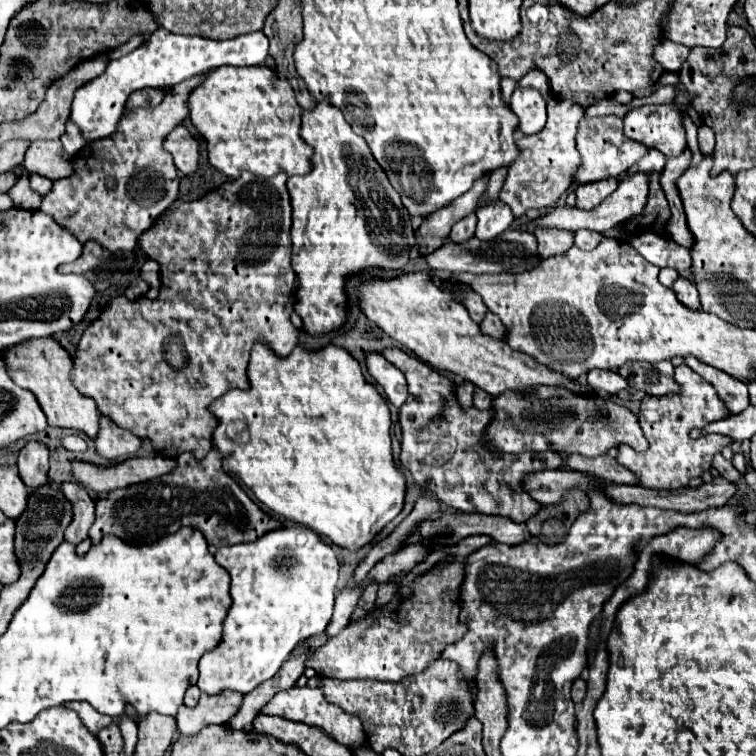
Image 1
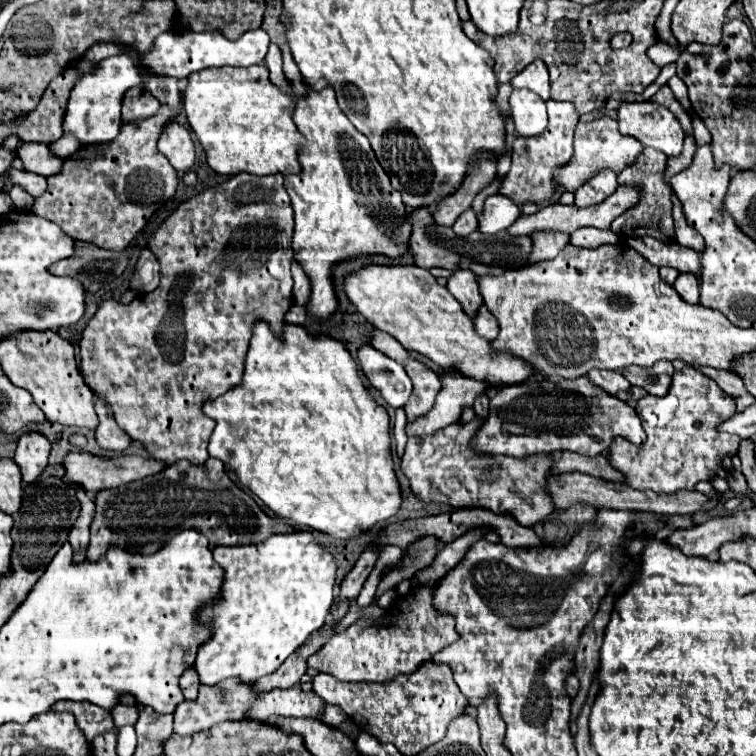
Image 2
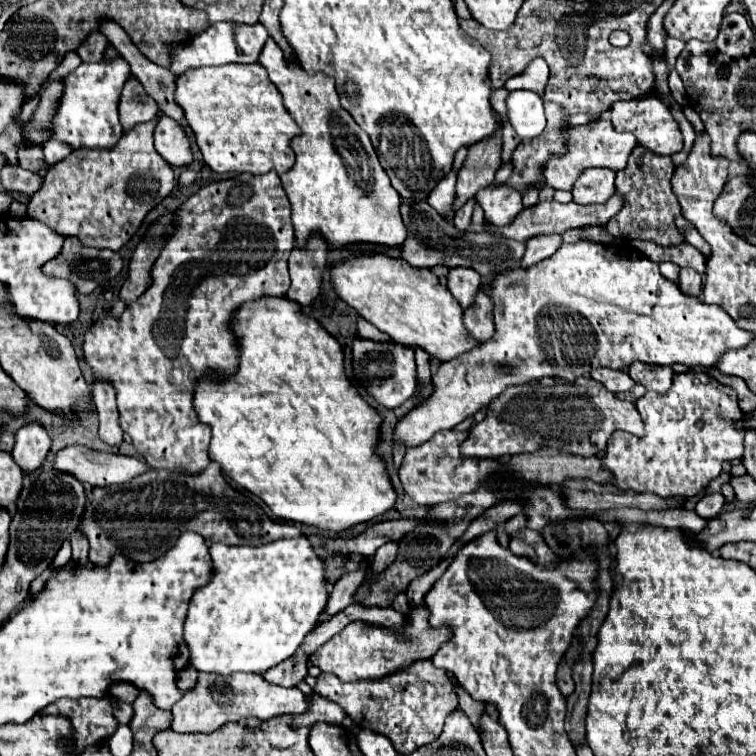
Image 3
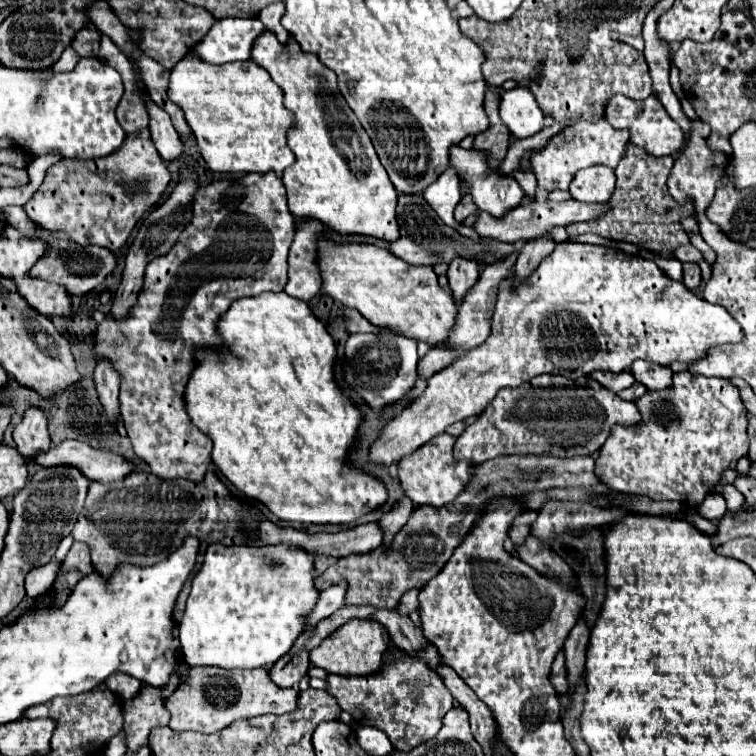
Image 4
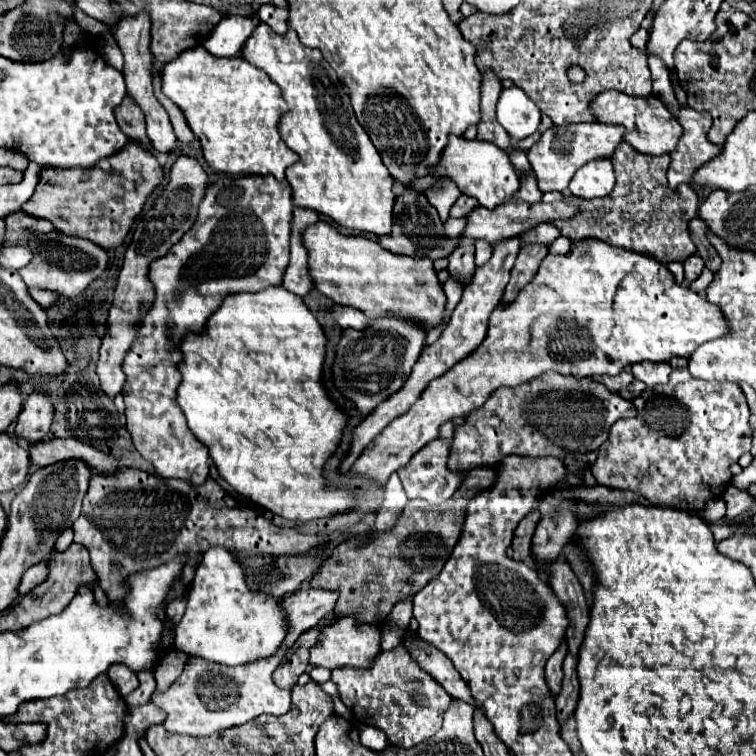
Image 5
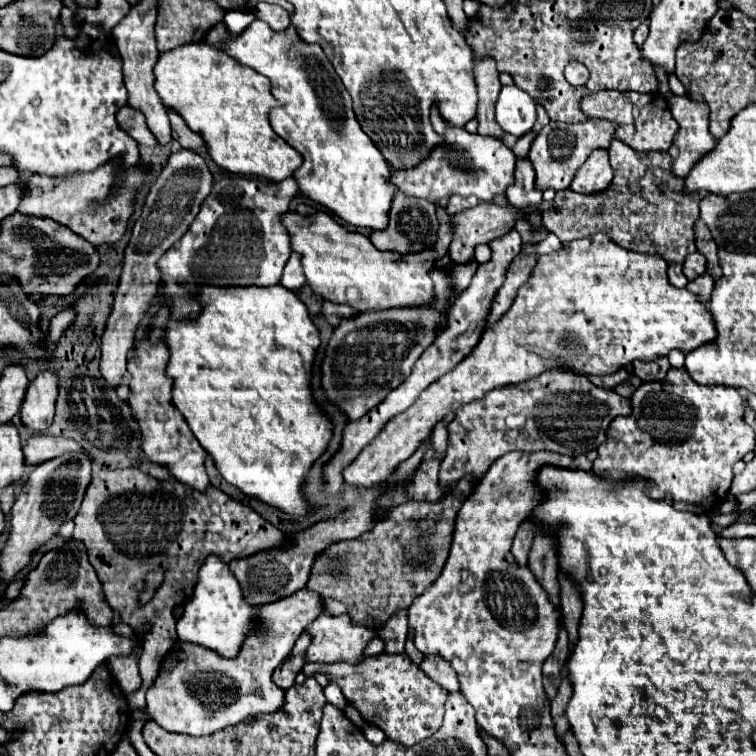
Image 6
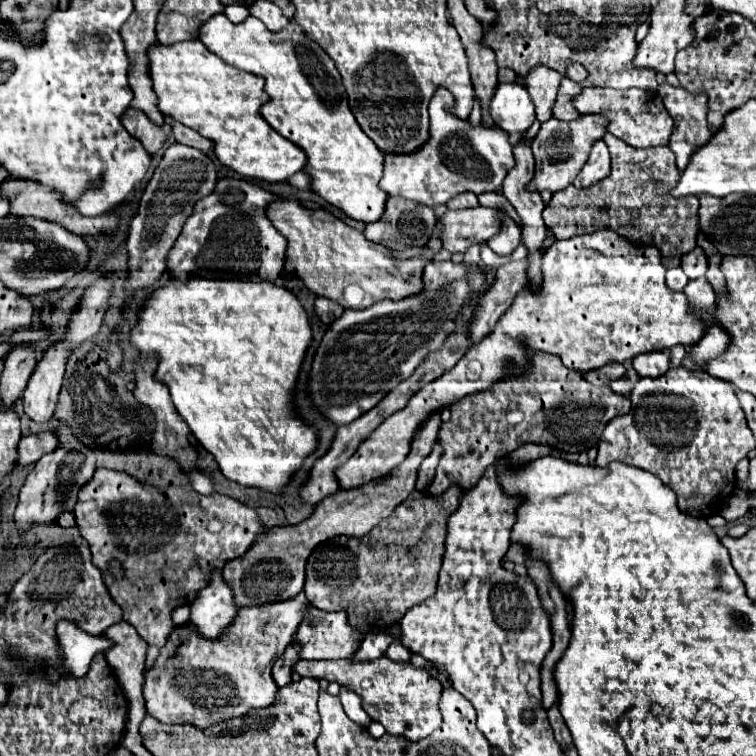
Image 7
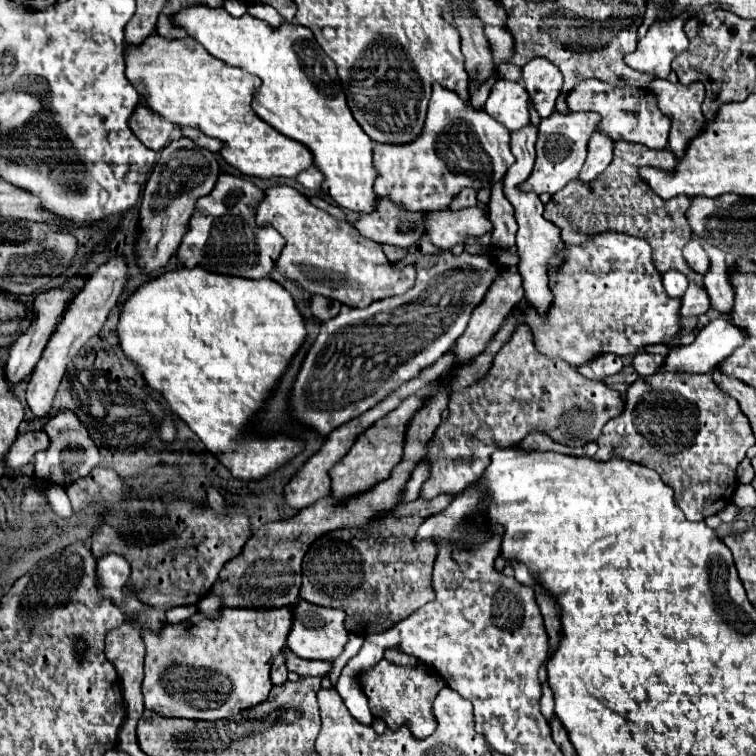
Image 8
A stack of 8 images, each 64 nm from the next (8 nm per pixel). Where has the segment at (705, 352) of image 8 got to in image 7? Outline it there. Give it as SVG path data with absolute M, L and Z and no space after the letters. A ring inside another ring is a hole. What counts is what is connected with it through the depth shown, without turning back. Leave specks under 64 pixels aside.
M712 324L710 330L706 330L706 338L702 338L702 342L698 342L698 346L692 346L688 350L688 354L702 366L702 362L708 362L710 358L722 354L722 350L726 350L730 336L726 334L726 330L722 330L720 326Z

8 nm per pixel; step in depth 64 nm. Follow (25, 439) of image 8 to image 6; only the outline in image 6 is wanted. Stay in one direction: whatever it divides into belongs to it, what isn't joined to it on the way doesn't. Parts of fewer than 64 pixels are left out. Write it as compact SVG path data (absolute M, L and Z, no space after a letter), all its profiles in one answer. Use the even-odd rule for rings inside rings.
M38 434L32 436L24 448L26 454L26 464L28 466L38 466L42 462L48 462L52 458L58 458L66 452L84 452L84 448L74 442L72 438L64 436L48 436L48 434Z

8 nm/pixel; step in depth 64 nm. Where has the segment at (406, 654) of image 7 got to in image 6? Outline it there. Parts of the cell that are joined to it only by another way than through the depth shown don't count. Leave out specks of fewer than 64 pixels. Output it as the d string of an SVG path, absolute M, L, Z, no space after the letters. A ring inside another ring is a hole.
M398 610L386 624L384 628L378 630L378 636L384 638L384 652L390 654L400 654L404 652L404 642L408 634L408 610Z

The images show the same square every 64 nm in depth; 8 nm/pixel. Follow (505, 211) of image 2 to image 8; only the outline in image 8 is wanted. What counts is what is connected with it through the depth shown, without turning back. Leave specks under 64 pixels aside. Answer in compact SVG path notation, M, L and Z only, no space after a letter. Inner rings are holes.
M434 84L422 138L416 138L410 146L376 144L378 178L374 190L380 198L390 198L406 210L444 210L462 188L480 190L498 184L512 164L510 132L488 118L486 112L474 112L470 102L464 102L458 94Z

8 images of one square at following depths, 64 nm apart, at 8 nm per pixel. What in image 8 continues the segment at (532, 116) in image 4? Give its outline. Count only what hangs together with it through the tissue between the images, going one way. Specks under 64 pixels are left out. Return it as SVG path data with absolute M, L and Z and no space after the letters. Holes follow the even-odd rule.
M496 80L490 90L488 102L484 110L504 124L510 132L524 128L530 124L530 110L528 110L528 92L520 82L510 80Z

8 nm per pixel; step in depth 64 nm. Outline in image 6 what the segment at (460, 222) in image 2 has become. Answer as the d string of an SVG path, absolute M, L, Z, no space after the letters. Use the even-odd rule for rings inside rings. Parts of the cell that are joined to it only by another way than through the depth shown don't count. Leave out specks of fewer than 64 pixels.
M454 196L454 198L450 198L450 204L448 204L448 208L446 208L446 212L452 216L452 214L460 214L460 212L464 212L464 210L468 210L468 208L474 208L474 206L478 206L478 198L474 198L474 196Z

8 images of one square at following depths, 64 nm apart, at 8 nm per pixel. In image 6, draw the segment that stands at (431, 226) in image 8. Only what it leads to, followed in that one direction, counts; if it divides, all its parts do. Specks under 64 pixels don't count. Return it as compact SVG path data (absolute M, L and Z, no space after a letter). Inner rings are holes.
M480 202L476 208L452 216L452 222L456 224L454 240L448 252L452 264L472 262L476 244L492 242L494 238L504 236L522 216L522 210L514 208L510 202L506 206Z

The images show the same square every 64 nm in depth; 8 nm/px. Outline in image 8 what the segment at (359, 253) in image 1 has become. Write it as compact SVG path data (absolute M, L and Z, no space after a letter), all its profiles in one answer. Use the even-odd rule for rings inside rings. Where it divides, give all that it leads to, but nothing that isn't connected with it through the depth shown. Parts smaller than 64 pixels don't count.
M190 6L186 12L176 14L174 20L188 30L212 56L226 64L240 66L262 80L254 96L254 112L280 134L304 144L312 156L314 166L324 174L322 192L328 194L340 208L356 214L372 214L376 210L372 164L374 142L362 134L354 120L334 62L318 46L316 38L300 24L284 22L280 28L270 28L264 20L250 14L230 18L224 8L210 10Z

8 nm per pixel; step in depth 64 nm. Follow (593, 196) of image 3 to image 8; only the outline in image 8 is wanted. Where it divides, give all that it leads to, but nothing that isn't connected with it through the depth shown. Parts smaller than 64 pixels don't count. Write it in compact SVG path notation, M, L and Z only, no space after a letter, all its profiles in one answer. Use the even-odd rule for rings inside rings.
M594 132L594 138L590 138L588 146L588 158L578 180L592 182L598 174L602 174L608 168L610 160L612 160L612 140L602 132Z

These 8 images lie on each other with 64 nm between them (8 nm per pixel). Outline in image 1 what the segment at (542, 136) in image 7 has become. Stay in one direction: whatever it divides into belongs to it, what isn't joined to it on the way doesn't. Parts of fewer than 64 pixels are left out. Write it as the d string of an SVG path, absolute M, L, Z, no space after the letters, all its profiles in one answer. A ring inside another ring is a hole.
M618 116L582 118L582 122L578 126L576 146L582 156L582 170L578 170L578 182L574 186L596 182L600 178L618 178L648 152L648 148L644 144L634 142L624 136L622 118L618 118Z

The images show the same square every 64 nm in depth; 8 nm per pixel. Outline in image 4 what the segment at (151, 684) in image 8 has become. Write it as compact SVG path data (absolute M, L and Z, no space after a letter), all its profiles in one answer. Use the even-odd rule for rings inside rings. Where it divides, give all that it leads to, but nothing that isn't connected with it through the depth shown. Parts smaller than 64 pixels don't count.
M336 582L328 590L322 590L322 598L318 598L318 606L314 608L314 618L310 618L310 626L340 610L344 606L346 590L348 590L348 582ZM194 666L184 684L164 702L170 710L170 728L176 732L220 732L240 718L254 718L262 714L286 714L298 708L300 690L276 686L266 670L218 670L212 666Z

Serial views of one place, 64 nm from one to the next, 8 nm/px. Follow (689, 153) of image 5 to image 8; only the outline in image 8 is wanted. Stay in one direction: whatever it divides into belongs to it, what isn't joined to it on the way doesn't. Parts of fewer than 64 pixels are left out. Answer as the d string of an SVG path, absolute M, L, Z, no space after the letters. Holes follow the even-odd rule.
M656 78L650 88L658 96L658 106L662 106L662 112L672 120L668 146L676 158L682 158L688 144L706 126L706 118L700 108L704 102L704 86L698 82L682 86L680 82L672 84Z

